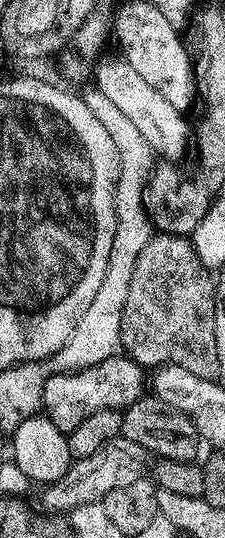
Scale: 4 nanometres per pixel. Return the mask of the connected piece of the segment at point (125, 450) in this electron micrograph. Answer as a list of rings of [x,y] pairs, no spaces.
[[[122,435],[114,436],[96,453],[74,461],[61,478],[48,483],[42,489],[44,490],[43,504],[51,511],[48,513],[70,514],[79,506],[100,503],[105,498],[105,494],[109,494],[109,490],[117,490],[118,487],[129,486],[144,479],[149,470],[147,460],[149,461],[149,454],[143,447],[135,442],[130,442]]]

